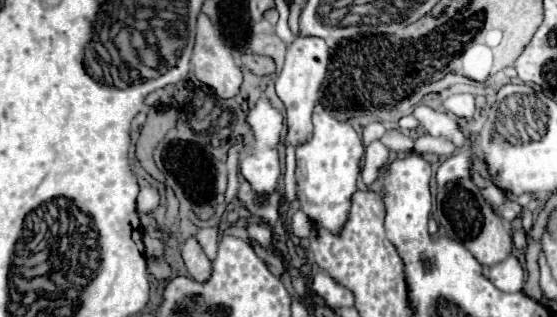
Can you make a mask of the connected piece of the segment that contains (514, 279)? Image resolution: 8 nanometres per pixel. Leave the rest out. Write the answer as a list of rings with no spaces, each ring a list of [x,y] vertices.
[[[511,254],[503,262],[491,266],[489,280],[503,292],[519,292],[523,286],[523,268],[519,260]]]

